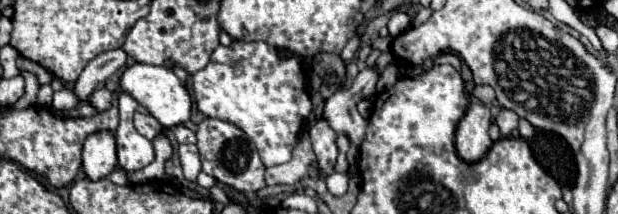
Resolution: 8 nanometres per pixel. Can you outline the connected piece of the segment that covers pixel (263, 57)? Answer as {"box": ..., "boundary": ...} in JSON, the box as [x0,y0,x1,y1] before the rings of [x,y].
{"box":[191,40,311,166],"boundary":[[[235,40],[231,46],[219,46],[213,54],[209,64],[191,76],[193,96],[201,114],[209,118],[227,120],[239,126],[257,146],[261,162],[269,166],[277,166],[289,162],[291,152],[297,144],[297,136],[301,132],[303,122],[311,114],[311,98],[305,88],[305,74],[301,64],[295,56],[279,58],[279,52],[265,42],[239,42]]]}

